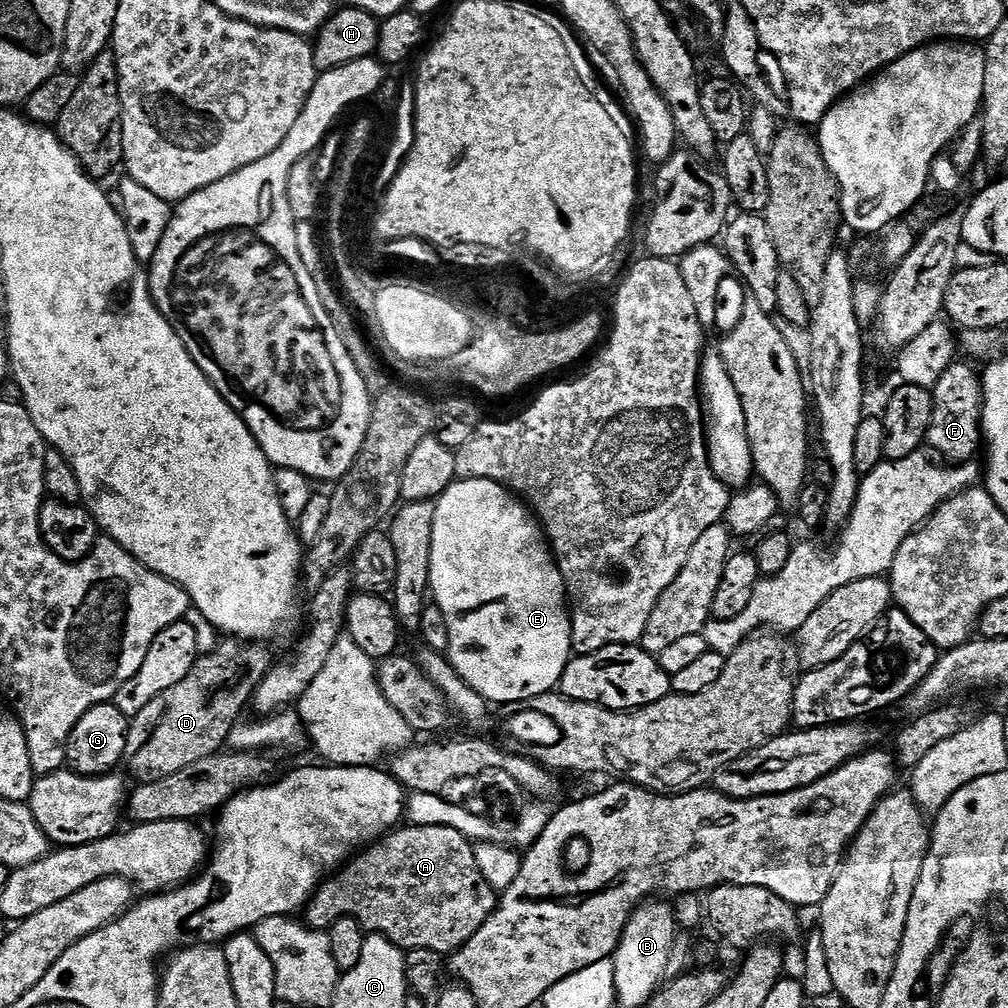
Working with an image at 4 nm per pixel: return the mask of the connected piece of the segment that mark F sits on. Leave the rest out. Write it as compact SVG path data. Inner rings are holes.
M953 362L930 391L932 393L932 417L928 427L927 447L945 456L952 466L969 463L972 455L982 448L980 410L982 407L982 376L968 362Z

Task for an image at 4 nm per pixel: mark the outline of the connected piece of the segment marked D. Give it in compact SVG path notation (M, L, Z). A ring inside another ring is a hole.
M224 638L217 643L216 649L199 656L194 662L194 670L178 682L178 686L170 686L148 703L142 714L131 717L128 726L128 745L124 751L126 768L140 775L141 781L166 779L168 775L177 774L194 762L199 762L207 756L219 753L228 743L228 735L237 727L240 711L244 703L251 701L256 694L257 686L262 683L264 676L271 670L274 657L267 652L265 645L260 642L249 642L235 638Z

